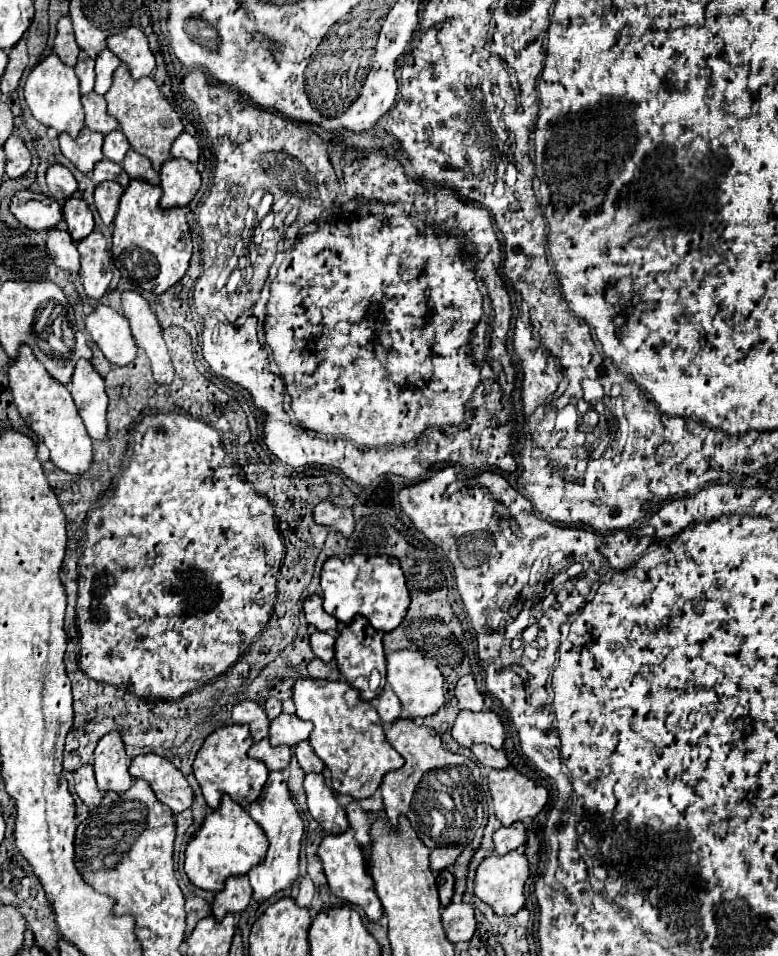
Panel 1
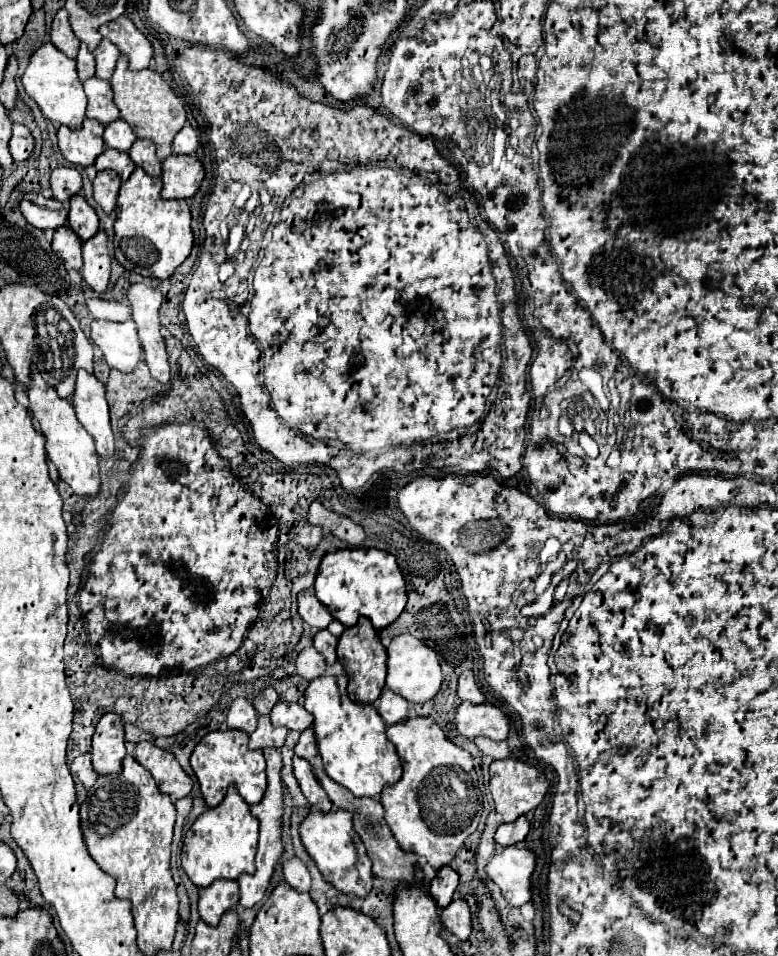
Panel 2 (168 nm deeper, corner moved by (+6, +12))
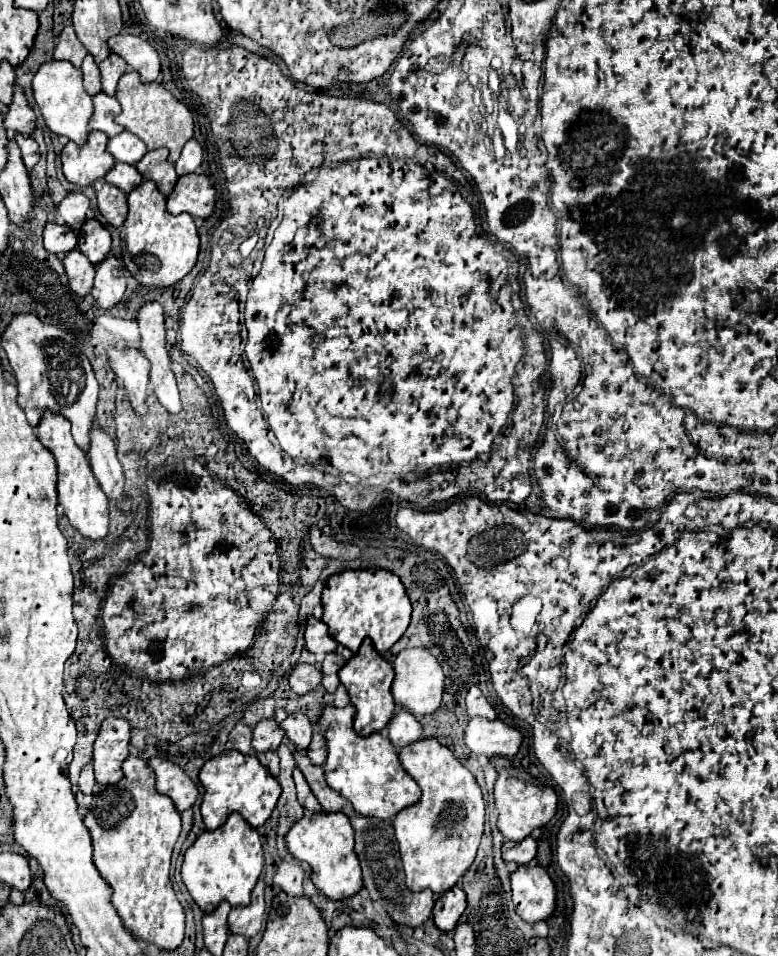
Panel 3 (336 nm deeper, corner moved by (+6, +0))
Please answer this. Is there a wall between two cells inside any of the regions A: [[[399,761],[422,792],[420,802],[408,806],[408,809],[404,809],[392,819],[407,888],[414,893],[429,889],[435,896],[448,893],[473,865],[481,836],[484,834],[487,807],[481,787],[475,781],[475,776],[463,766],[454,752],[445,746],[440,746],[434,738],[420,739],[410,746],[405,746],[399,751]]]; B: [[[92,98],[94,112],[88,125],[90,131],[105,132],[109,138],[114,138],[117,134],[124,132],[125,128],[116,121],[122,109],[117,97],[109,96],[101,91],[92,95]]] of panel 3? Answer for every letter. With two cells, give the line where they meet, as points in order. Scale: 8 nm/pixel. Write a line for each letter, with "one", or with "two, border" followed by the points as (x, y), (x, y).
A: one
B: one

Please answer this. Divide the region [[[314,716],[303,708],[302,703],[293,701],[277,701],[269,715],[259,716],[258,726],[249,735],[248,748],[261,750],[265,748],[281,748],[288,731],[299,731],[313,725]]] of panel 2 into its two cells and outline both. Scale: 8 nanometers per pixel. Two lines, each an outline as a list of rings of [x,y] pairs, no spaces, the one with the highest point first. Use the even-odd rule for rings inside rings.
[[[277,701],[269,713],[273,726],[284,727],[288,731],[299,731],[313,725],[314,716],[303,708],[302,703],[293,701]]]
[[[260,715],[257,729],[249,735],[248,748],[261,751],[265,748],[281,748],[286,740],[286,734],[288,729],[273,726],[269,715]]]

